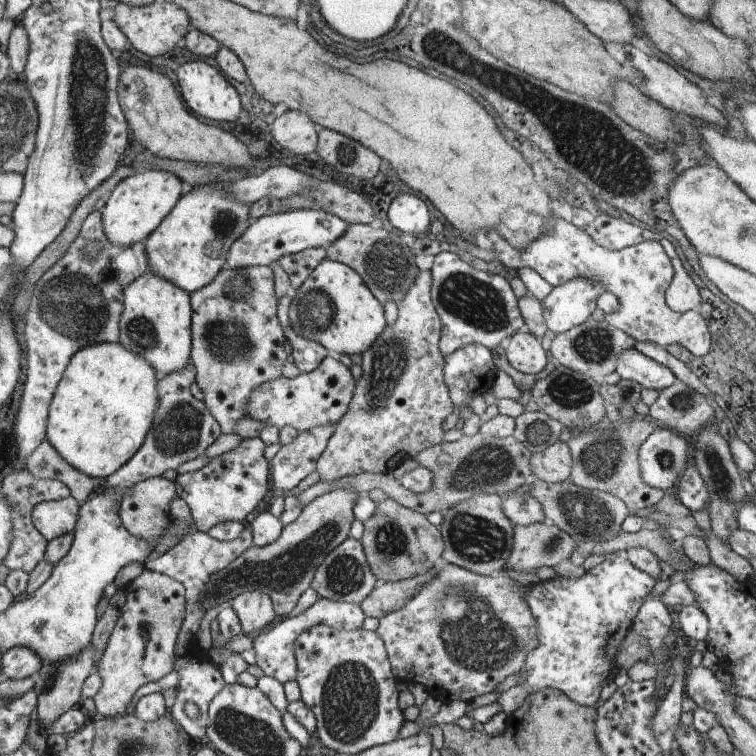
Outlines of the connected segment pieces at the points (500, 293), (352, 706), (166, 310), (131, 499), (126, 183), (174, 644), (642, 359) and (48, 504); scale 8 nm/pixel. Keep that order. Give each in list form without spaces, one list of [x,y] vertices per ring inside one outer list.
[[[443,251],[434,258],[431,269],[433,280],[431,298],[443,318],[443,339],[439,348],[444,354],[452,355],[468,344],[479,343],[485,348],[495,350],[497,346],[505,344],[524,325],[523,314],[518,310],[518,300],[510,288],[510,284],[501,275],[476,270],[472,265],[466,264],[456,253]]]
[[[317,625],[305,631],[295,645],[298,660],[298,674],[295,680],[301,691],[301,700],[315,715],[318,736],[330,751],[338,755],[358,755],[377,745],[396,741],[404,724],[404,716],[398,708],[398,690],[390,658],[377,632],[364,629],[346,631]]]
[[[147,271],[123,293],[119,344],[154,366],[158,377],[179,372],[190,362],[190,316],[194,316],[194,310],[190,310],[188,292]]]
[[[155,477],[128,488],[120,504],[119,518],[134,537],[148,541],[166,530],[170,500],[178,496],[175,482]]]
[[[143,171],[142,173],[136,173],[134,176],[122,180],[114,190],[105,197],[106,205],[101,210],[103,232],[106,234],[107,240],[110,241],[112,245],[122,247],[143,243],[160,227],[160,224],[163,224],[167,216],[171,215],[171,212],[175,209],[175,205],[179,203],[185,193],[186,186],[184,182],[180,181],[174,173],[167,171]]]
[[[145,569],[143,574],[138,576],[124,591],[127,596],[126,604],[121,609],[116,627],[108,640],[106,651],[96,667],[102,680],[101,688],[94,696],[97,717],[114,717],[125,714],[134,695],[142,686],[160,681],[175,670],[179,634],[187,619],[186,589],[180,582],[166,574]]]
[[[634,348],[626,350],[619,357],[616,372],[623,380],[636,382],[644,389],[658,392],[669,388],[677,380],[666,365],[658,364]]]
[[[71,495],[66,499],[44,501],[34,509],[34,526],[47,541],[75,531],[81,505]]]

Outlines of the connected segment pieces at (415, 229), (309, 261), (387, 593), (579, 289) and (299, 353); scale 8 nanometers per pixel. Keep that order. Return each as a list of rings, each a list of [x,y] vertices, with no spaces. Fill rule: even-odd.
[[[414,194],[398,196],[388,210],[388,219],[396,230],[421,237],[430,226],[430,212],[426,202]]]
[[[321,247],[282,256],[278,262],[290,279],[291,292],[301,288],[325,259],[327,259],[327,250]]]
[[[439,566],[431,569],[422,577],[415,576],[402,581],[382,582],[363,601],[360,609],[363,610],[366,616],[380,620],[384,616],[403,608],[438,574]]]
[[[582,278],[554,287],[543,304],[547,328],[556,336],[587,322],[597,309],[597,297],[605,291],[598,282]]]
[[[289,324],[286,329],[288,341],[292,344],[292,358],[300,373],[312,372],[320,366],[328,352],[316,342],[298,335]]]

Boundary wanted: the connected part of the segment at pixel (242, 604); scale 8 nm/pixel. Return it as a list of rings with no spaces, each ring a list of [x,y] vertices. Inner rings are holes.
[[[248,590],[236,596],[231,605],[238,616],[241,633],[245,636],[252,636],[260,630],[269,628],[277,616],[274,602],[258,590]]]

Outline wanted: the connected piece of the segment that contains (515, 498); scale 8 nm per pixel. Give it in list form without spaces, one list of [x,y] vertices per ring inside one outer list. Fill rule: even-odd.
[[[513,493],[511,496],[503,497],[503,512],[514,528],[519,525],[542,523],[546,520],[540,502],[529,493]]]

